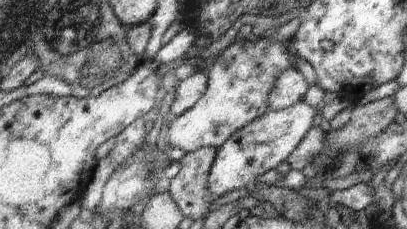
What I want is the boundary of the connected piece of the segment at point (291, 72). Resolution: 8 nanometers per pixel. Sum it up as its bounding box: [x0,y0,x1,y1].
[270,68,310,110]

